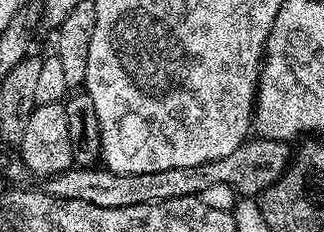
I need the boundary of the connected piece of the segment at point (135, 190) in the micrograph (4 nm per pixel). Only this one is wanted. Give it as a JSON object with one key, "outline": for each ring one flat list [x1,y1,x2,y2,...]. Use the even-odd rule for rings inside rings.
{"outline":[[255,135,239,145,237,151,229,151,225,159,201,163,197,167,169,167,169,171,148,173,112,173,106,167,72,167,58,173,56,177,46,178,45,192,61,199,81,199,97,207,129,207,165,199,193,197,201,195,205,187,229,183,236,194,255,199,285,172,292,156,293,149,288,142]]}

